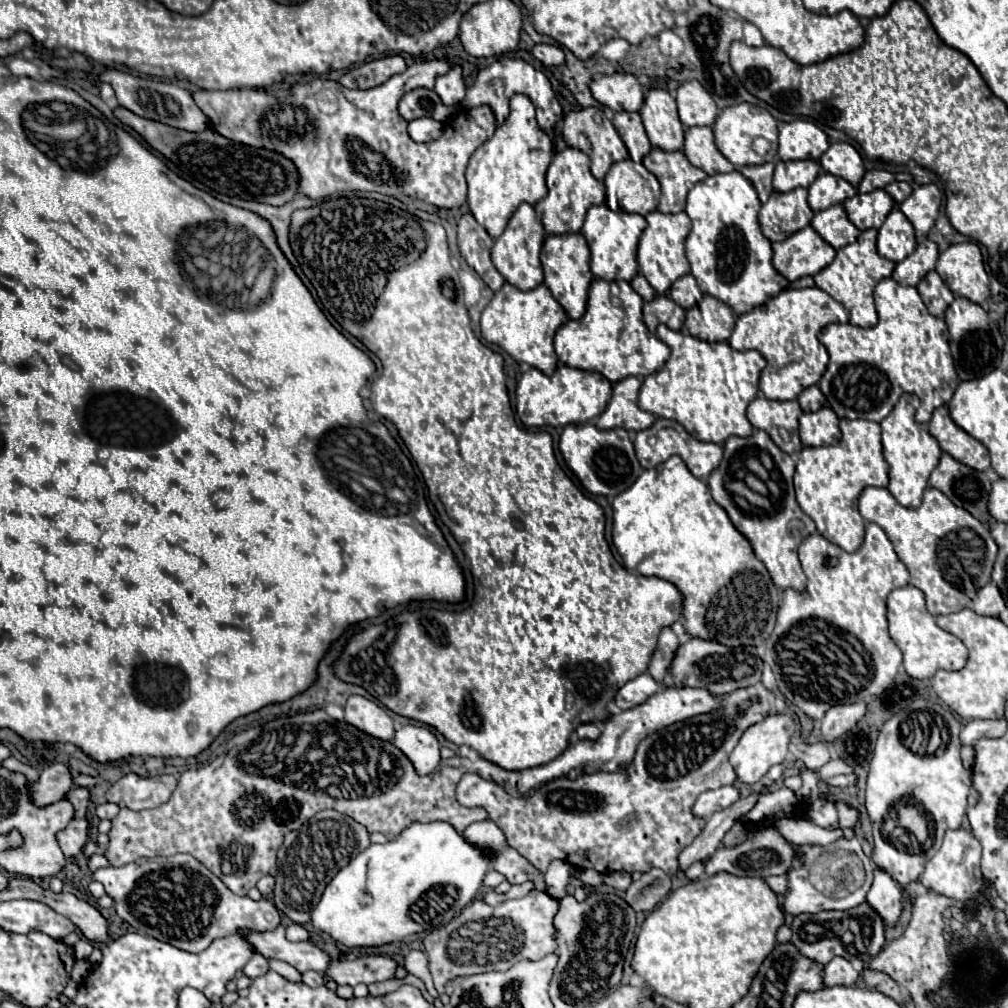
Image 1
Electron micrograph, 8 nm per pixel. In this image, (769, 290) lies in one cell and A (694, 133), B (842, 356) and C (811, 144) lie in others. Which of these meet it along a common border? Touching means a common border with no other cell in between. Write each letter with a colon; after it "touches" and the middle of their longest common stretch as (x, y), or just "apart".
A: touches (722, 172)
B: apart
C: apart

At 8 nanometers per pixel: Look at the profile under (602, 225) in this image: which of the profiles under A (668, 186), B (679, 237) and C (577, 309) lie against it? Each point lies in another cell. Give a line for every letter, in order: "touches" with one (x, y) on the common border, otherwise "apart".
A: apart
B: touches (638, 243)
C: touches (589, 253)

